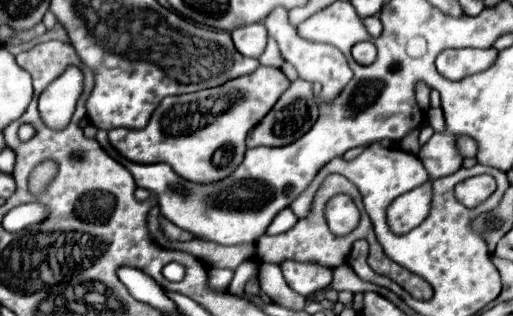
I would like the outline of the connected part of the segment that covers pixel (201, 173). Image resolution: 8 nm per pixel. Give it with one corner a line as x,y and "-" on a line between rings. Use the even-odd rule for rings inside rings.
258,66
252,74
234,78
222,86
194,94
168,96
160,102
160,108
154,110
146,128
116,128
108,132
108,140
124,158
132,162
166,162
188,182
212,184
224,180
240,166
246,152
248,130
272,110
288,86
290,80
280,68
-
216,152
218,166
214,162

